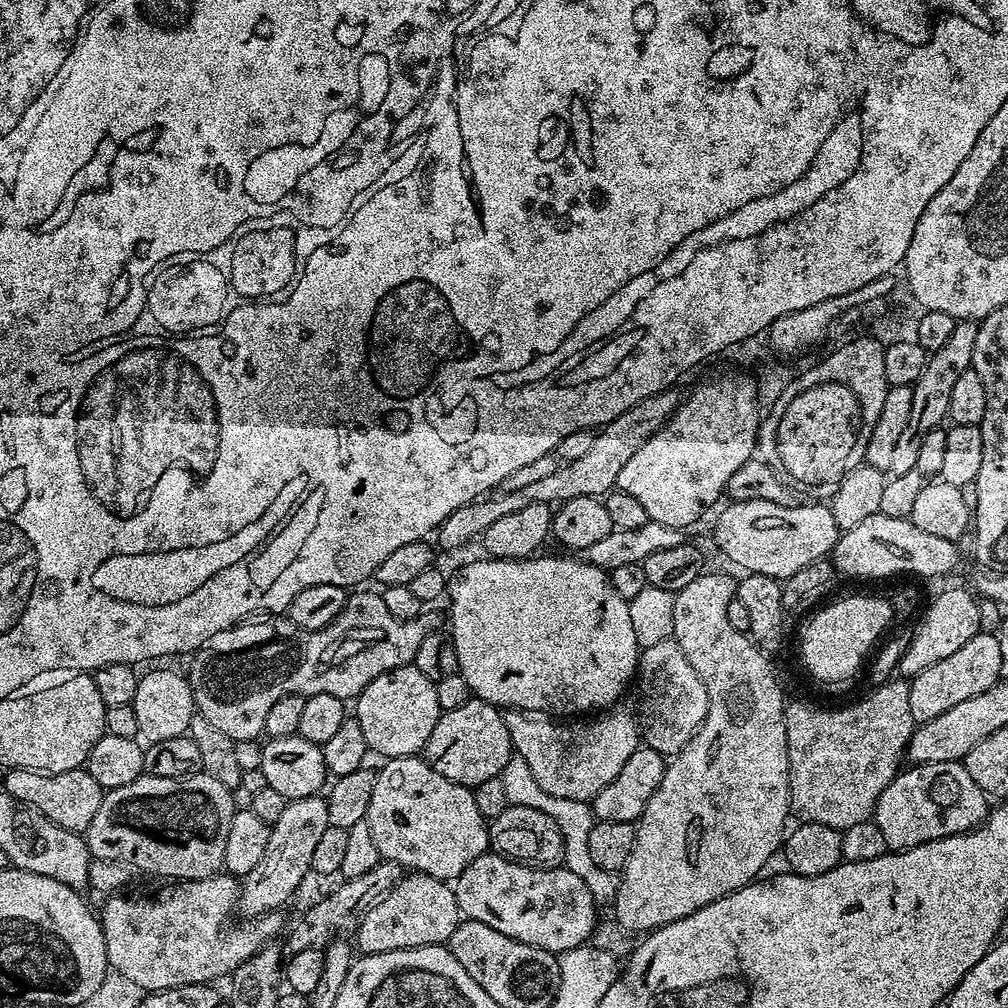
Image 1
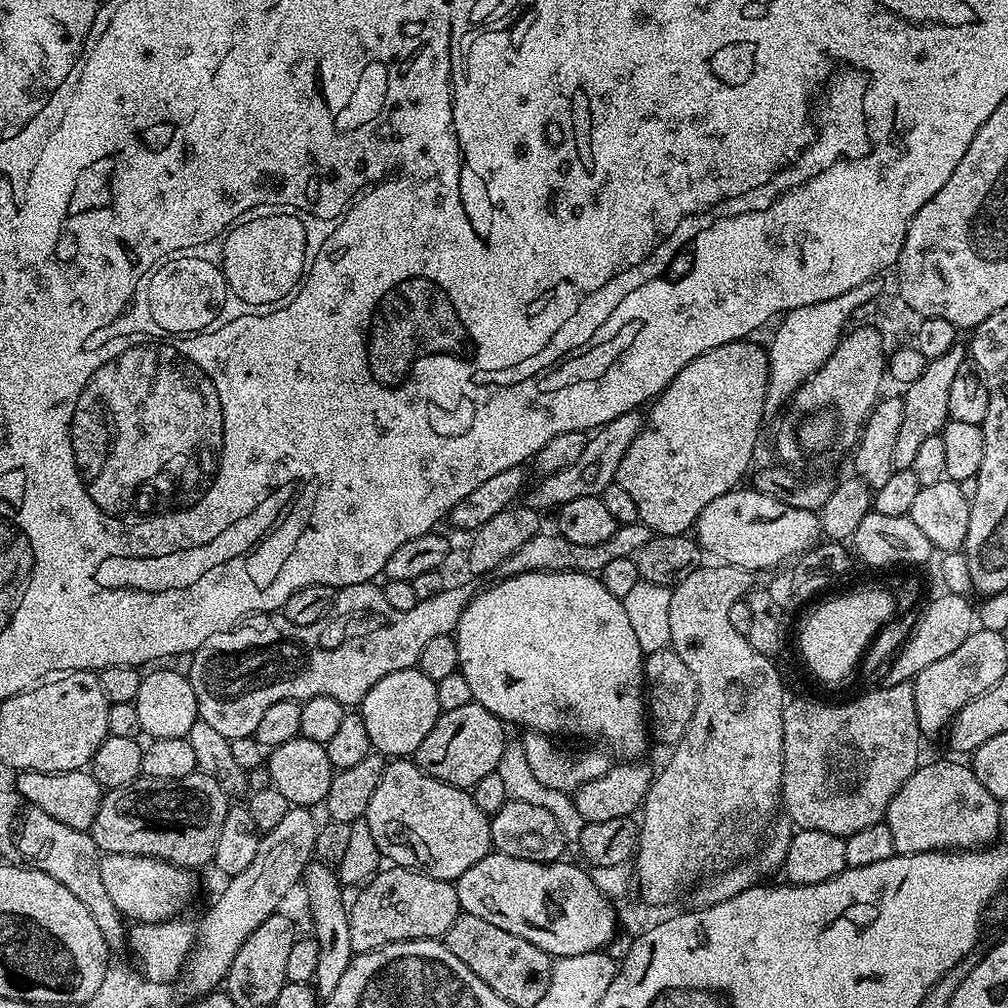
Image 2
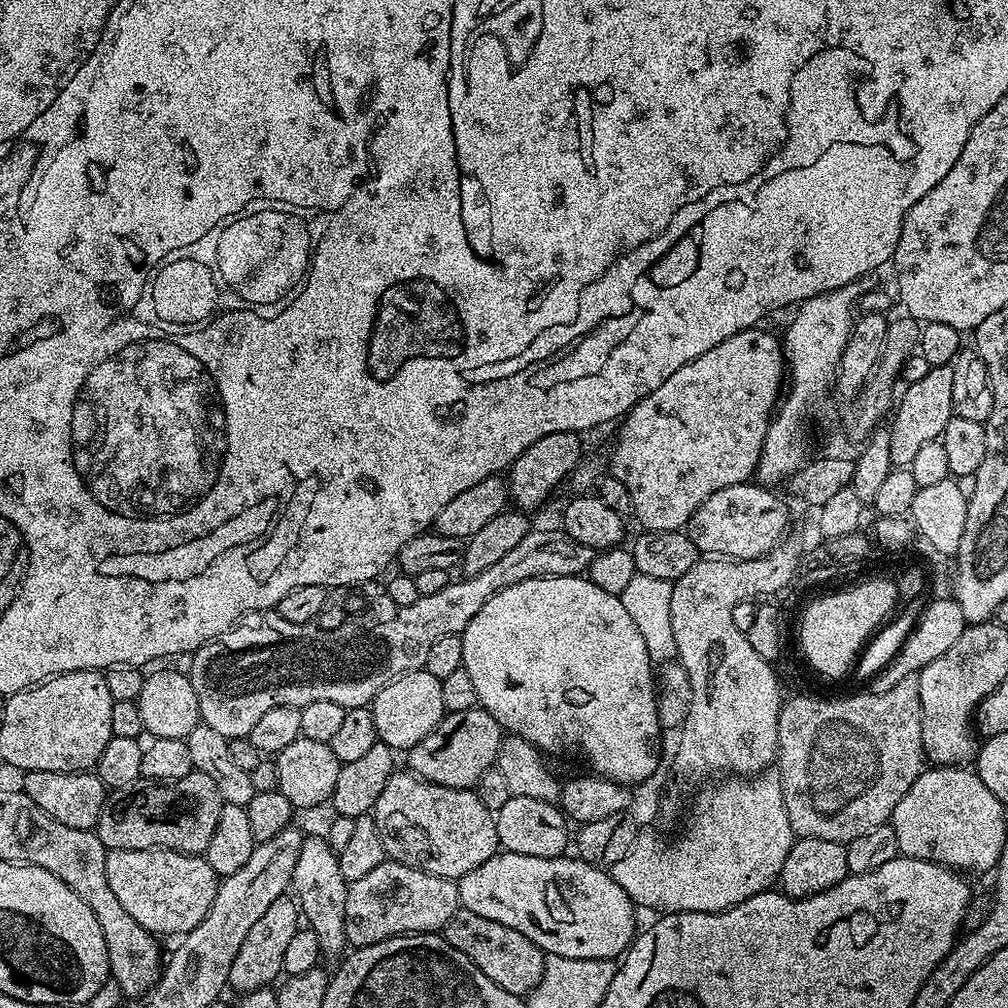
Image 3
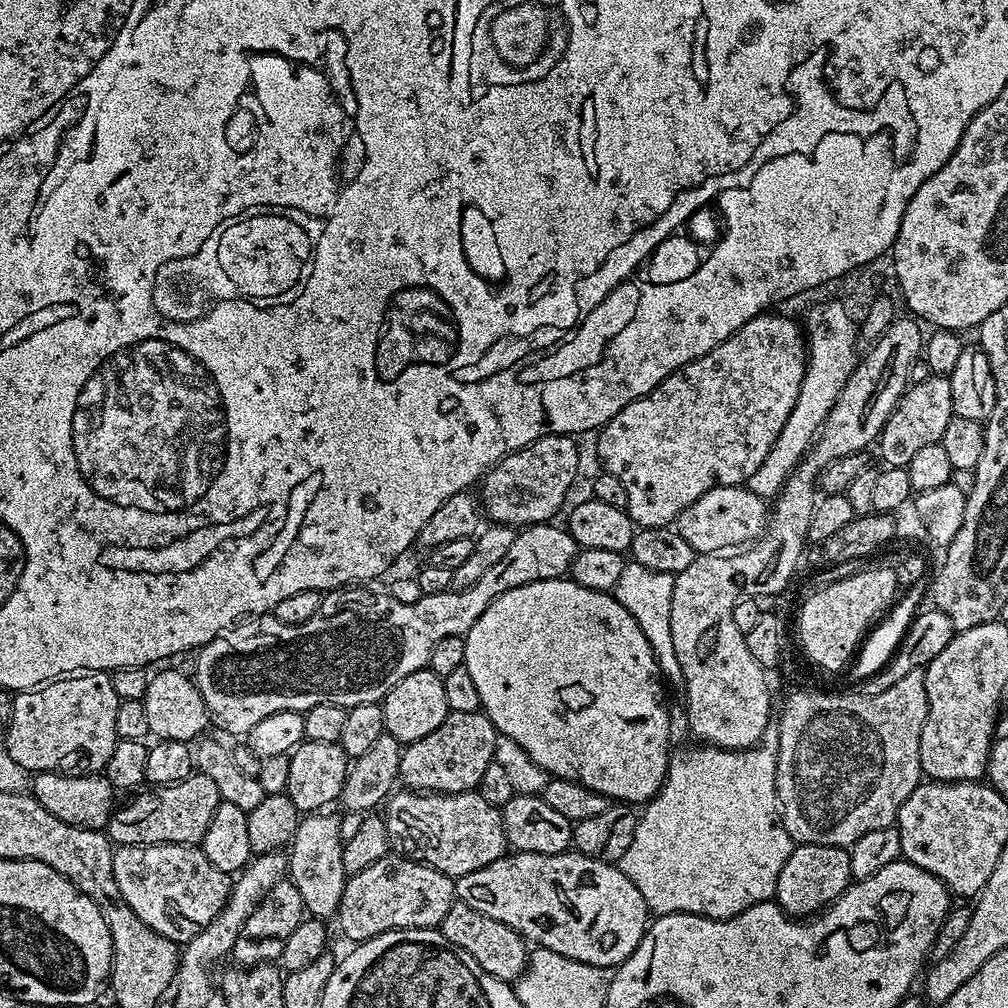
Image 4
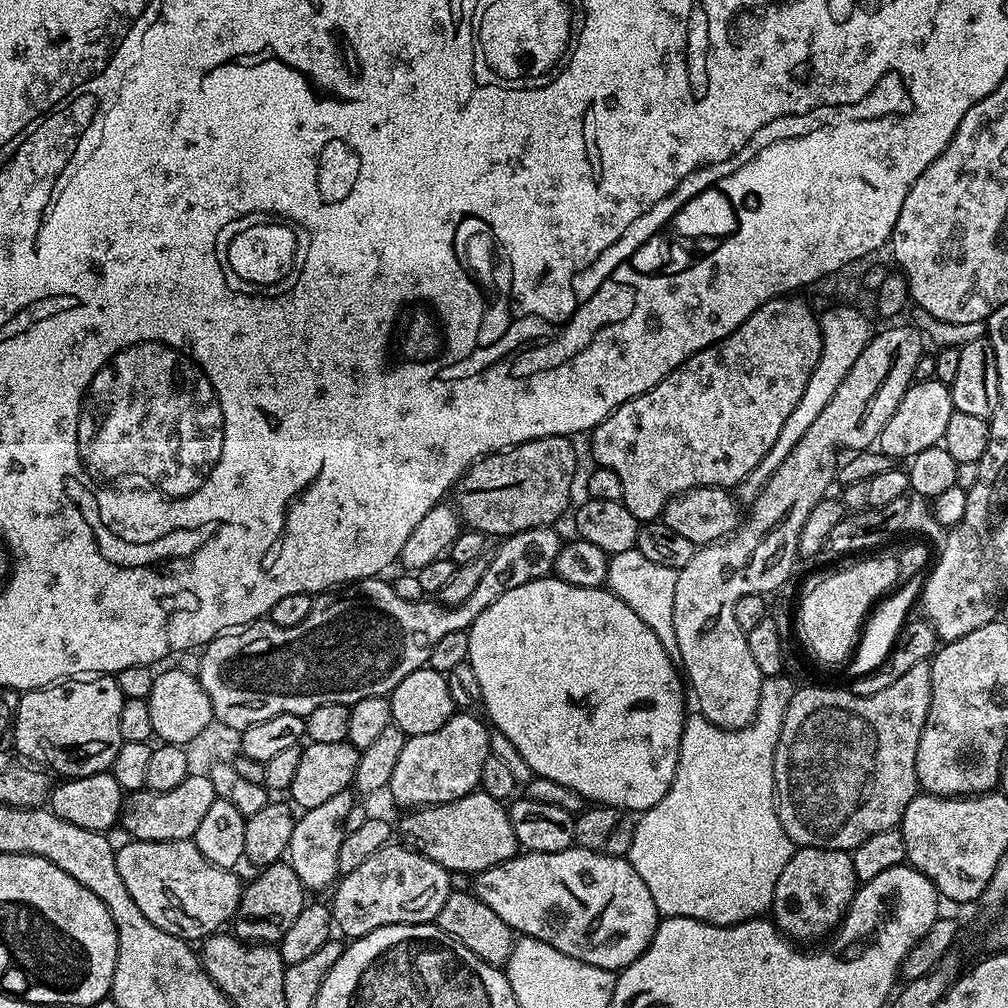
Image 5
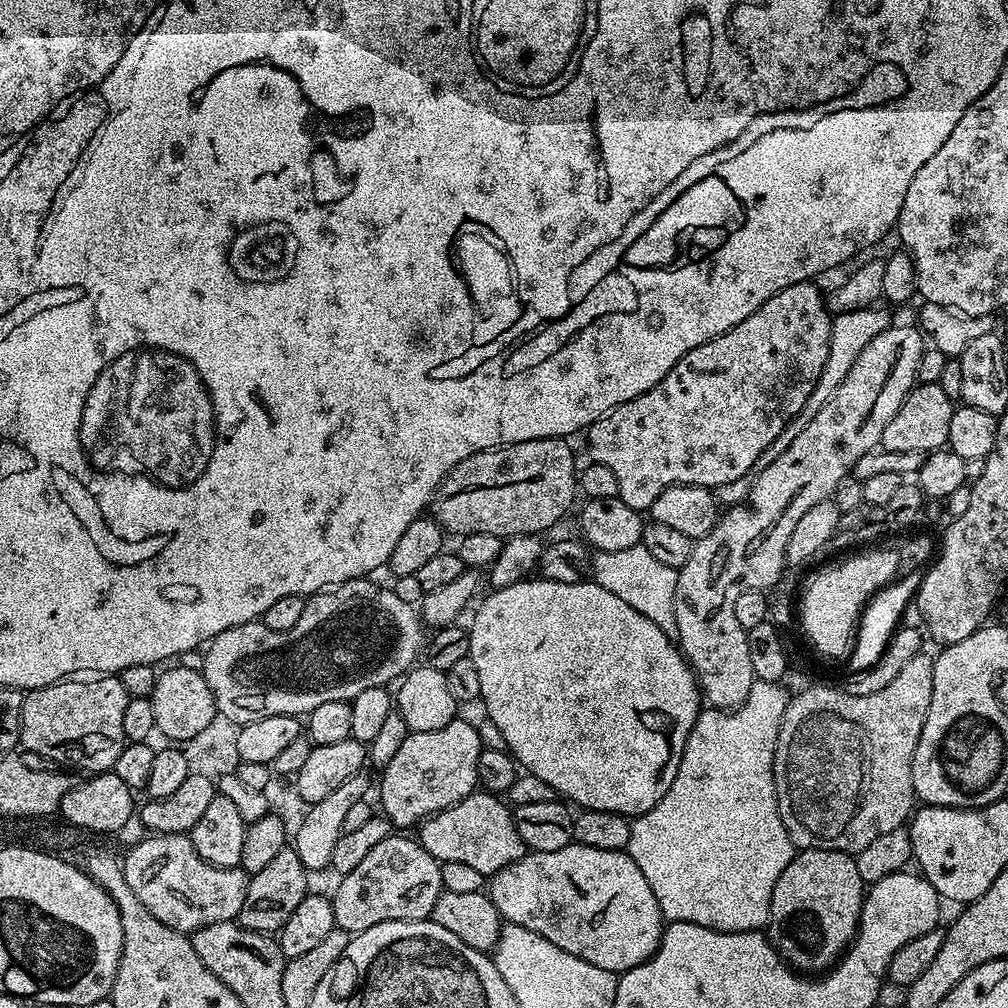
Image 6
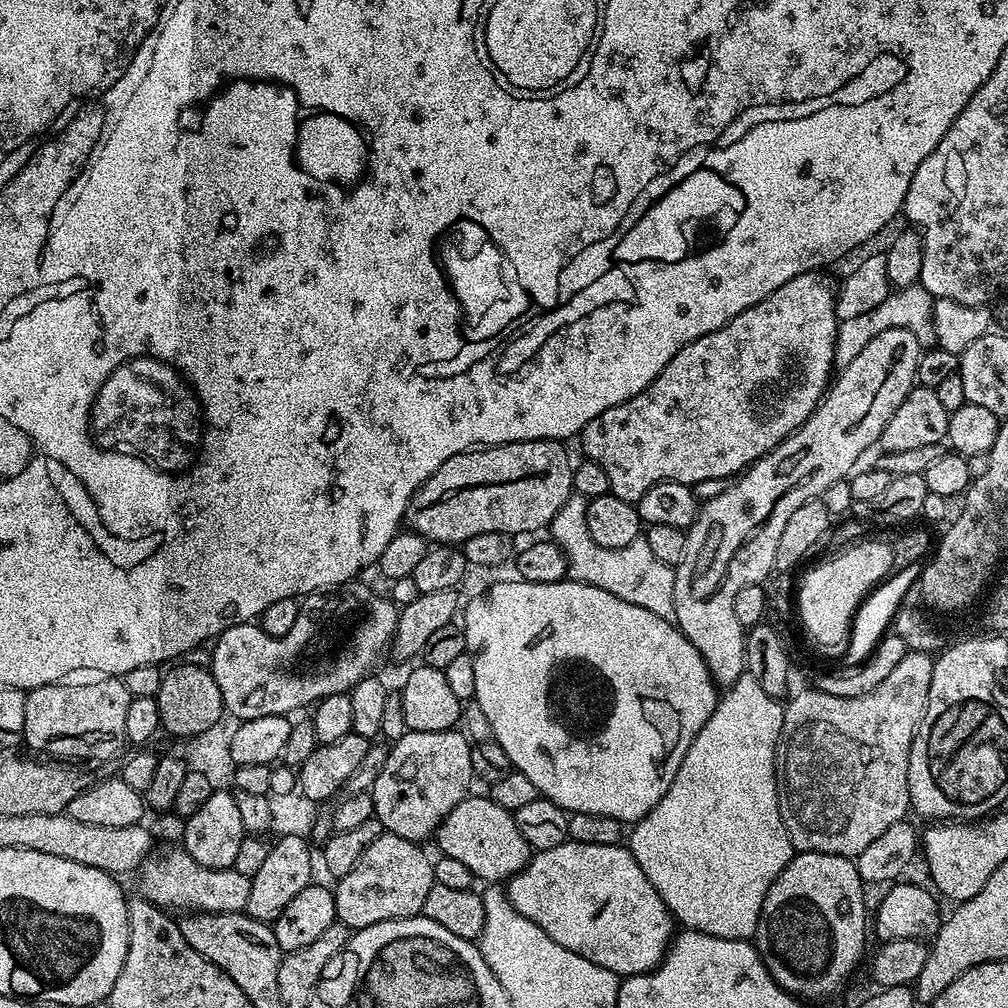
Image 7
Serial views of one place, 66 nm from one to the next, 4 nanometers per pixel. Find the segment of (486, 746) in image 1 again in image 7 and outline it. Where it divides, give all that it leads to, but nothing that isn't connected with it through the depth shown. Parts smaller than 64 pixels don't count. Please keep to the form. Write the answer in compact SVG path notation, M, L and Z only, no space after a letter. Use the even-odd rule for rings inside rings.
M407 731L389 747L386 766L382 766L382 774L378 774L378 782L370 790L375 819L382 822L385 832L424 842L440 827L446 814L470 795L471 784L472 744L463 731Z

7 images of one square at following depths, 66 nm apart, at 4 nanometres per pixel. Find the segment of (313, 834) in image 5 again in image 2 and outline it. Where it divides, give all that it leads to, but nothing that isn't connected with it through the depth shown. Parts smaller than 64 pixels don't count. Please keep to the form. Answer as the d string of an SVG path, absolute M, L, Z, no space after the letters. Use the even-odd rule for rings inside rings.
M313 862L304 870L302 877L302 889L308 895L308 912L312 915L312 932L311 935L318 942L318 970L314 977L314 987L316 989L317 997L326 998L330 994L334 994L334 990L338 987L338 982L342 978L342 974L346 974L346 966L350 966L352 957L354 955L352 947L350 946L350 926L348 925L349 909L346 907L346 900L344 904L344 896L340 877L336 875L335 871L329 865Z

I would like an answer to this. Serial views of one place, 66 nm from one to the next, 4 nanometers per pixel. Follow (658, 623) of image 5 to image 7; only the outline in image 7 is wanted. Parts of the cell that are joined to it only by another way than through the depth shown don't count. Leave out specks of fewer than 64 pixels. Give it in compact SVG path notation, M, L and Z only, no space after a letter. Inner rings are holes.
M573 494L568 497L562 510L554 514L550 525L550 539L568 559L568 576L579 584L598 586L598 590L606 590L606 594L614 594L614 598L622 598L622 602L634 602L634 606L642 606L658 614L658 618L672 620L675 571L654 555L650 550L650 542L643 538L621 548L598 546L598 542L590 538L590 530L586 530L587 509L588 501Z

